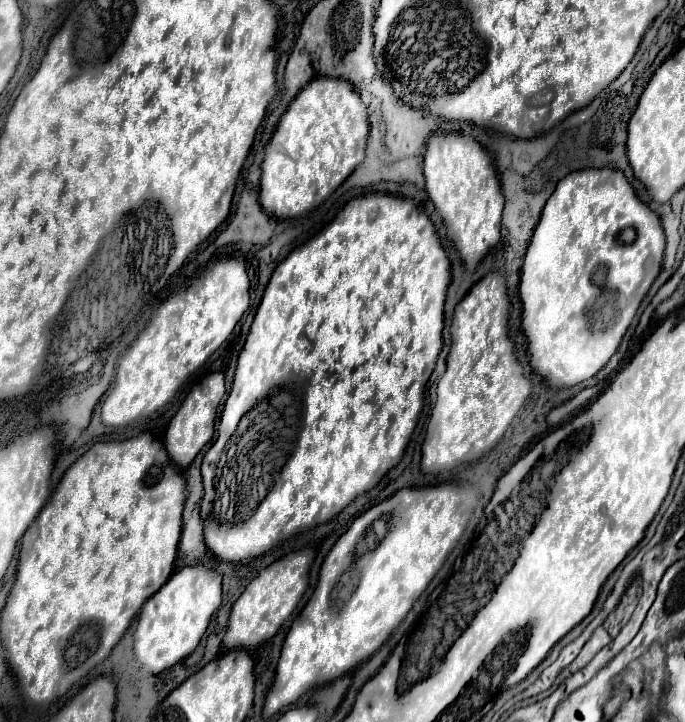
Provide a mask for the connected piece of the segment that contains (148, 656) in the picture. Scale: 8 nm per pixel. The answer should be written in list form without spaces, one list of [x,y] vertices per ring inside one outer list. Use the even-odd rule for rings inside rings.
[[[204,564],[186,566],[170,576],[170,580],[146,600],[138,616],[138,628],[134,632],[134,654],[136,660],[150,670],[160,674],[172,668],[176,662],[196,650],[204,636],[212,614],[218,610],[222,600],[222,576]]]

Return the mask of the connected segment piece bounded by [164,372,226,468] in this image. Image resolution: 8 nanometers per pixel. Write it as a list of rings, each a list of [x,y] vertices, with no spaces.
[[[220,372],[208,374],[202,382],[198,382],[188,392],[188,396],[182,402],[182,406],[178,408],[178,412],[170,420],[164,444],[166,444],[166,450],[170,452],[170,458],[178,466],[186,468],[196,458],[196,454],[212,440],[212,436],[214,436],[214,422],[216,422],[216,410],[220,406],[220,400],[222,400],[224,392],[226,392],[226,388],[224,388],[224,374],[220,374]]]

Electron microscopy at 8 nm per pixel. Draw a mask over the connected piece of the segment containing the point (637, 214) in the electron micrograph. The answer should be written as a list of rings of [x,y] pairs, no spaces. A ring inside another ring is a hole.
[[[590,168],[590,170],[582,170],[582,172],[572,172],[568,174],[564,180],[560,180],[556,184],[556,190],[554,194],[550,196],[550,200],[546,202],[544,210],[542,210],[542,218],[532,234],[532,240],[530,240],[530,246],[526,250],[526,256],[524,256],[524,266],[522,266],[522,274],[520,274],[520,300],[522,300],[522,328],[524,328],[524,334],[528,338],[528,352],[530,352],[530,364],[534,368],[536,374],[544,376],[548,380],[550,386],[554,388],[570,388],[570,386],[576,386],[588,378],[592,378],[610,358],[612,354],[618,350],[618,344],[626,332],[626,328],[630,326],[642,298],[646,296],[646,292],[650,290],[652,282],[656,280],[658,272],[660,272],[660,266],[662,266],[662,256],[664,256],[664,230],[662,230],[662,224],[660,224],[660,218],[644,204],[636,198],[632,186],[628,184],[628,180],[624,178],[624,174],[620,170],[614,170],[614,168],[602,168],[602,170],[596,170],[596,168]],[[624,228],[636,228],[638,236],[632,244],[624,244],[620,242],[620,232]],[[606,268],[606,280],[604,280],[604,286],[596,286],[592,282],[596,270],[602,270]]]

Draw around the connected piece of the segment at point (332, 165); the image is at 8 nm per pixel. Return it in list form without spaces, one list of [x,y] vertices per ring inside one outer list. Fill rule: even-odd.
[[[320,76],[292,100],[266,146],[260,204],[278,218],[294,218],[320,206],[364,160],[368,112],[356,88],[344,78]]]

